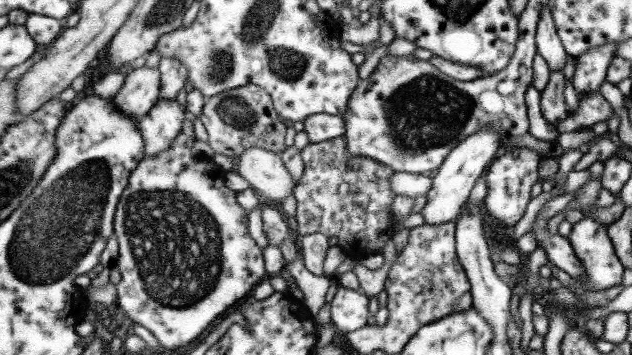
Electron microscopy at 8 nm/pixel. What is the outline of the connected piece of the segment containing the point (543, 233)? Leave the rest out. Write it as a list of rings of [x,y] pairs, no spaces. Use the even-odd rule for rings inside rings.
[[[570,192],[570,194],[564,194],[564,196],[556,196],[552,200],[548,200],[542,210],[538,212],[536,216],[536,222],[532,226],[532,234],[536,236],[536,248],[544,248],[546,254],[548,254],[548,260],[550,260],[550,266],[562,270],[564,274],[568,274],[572,280],[578,280],[578,278],[586,278],[584,274],[584,268],[580,264],[580,260],[574,256],[574,250],[570,246],[570,240],[566,240],[564,236],[560,234],[550,234],[546,230],[546,224],[548,220],[552,220],[564,206],[568,206],[568,202],[576,196],[576,192]]]

